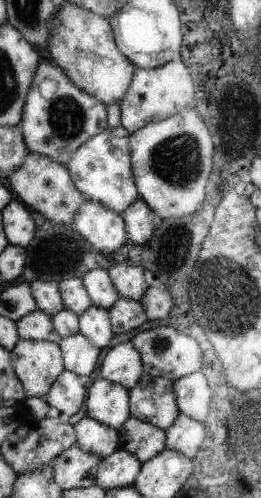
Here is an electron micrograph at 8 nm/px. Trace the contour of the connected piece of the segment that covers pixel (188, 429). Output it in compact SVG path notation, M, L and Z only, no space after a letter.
M179 414L173 426L165 431L167 432L165 450L181 452L188 460L193 460L198 454L206 438L202 424L184 414Z

